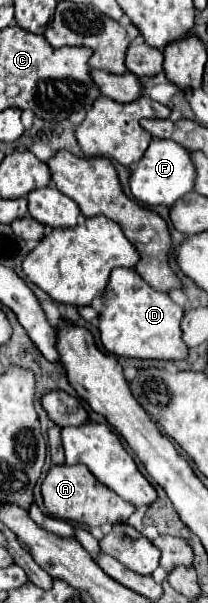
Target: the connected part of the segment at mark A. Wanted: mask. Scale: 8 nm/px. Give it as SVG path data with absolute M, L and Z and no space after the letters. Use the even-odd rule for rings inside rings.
M53 465L41 485L41 493L49 515L69 523L75 521L77 525L85 525L85 527L125 523L129 515L135 511L131 503L121 499L115 491L111 491L103 483L99 483L85 465L73 465L73 467Z

